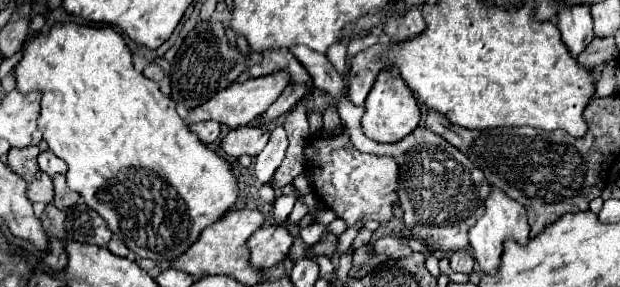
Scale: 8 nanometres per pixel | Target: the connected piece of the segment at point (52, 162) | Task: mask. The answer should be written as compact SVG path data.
M51 150L39 154L39 160L37 162L39 162L39 168L45 174L49 174L49 176L53 176L53 174L65 174L67 172L67 164L61 158L57 158Z

